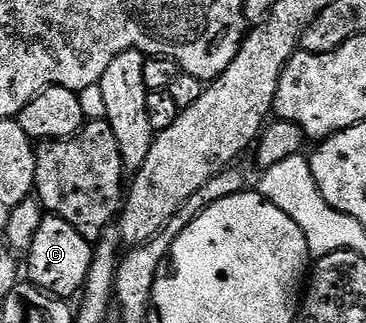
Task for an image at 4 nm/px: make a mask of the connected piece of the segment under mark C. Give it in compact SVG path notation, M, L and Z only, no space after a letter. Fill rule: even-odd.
M43 215L40 230L36 230L36 238L32 238L32 246L24 260L24 268L30 271L29 283L35 288L49 292L59 298L77 297L85 289L86 279L94 261L95 245L82 237L61 216Z

